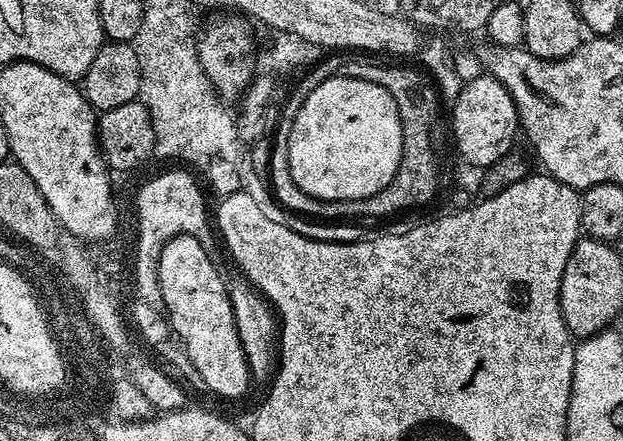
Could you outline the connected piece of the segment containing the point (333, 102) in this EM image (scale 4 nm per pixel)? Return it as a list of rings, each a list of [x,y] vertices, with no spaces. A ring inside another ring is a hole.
[[[357,75],[325,76],[323,81],[318,83],[318,87],[314,87],[310,95],[306,95],[306,103],[302,103],[293,121],[293,130],[290,131],[290,175],[301,191],[320,201],[349,203],[382,191],[390,183],[390,179],[394,178],[401,155],[402,123],[390,91]]]

